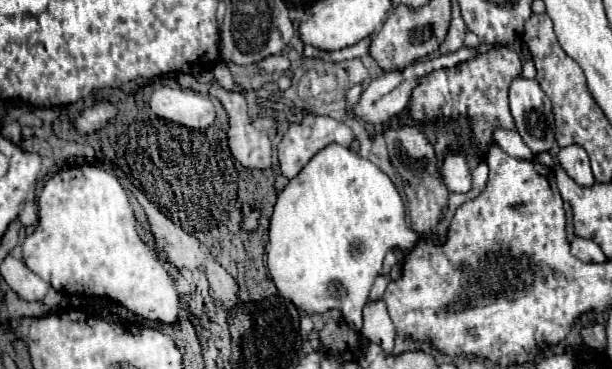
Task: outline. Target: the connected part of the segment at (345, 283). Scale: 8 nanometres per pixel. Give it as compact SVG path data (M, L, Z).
M332 143L318 151L278 195L274 213L270 217L270 243L266 247L266 263L270 277L284 299L292 301L308 315L338 309L342 319L354 331L360 331L362 307L366 305L368 291L382 269L386 251L392 247L410 251L418 239L418 233L406 227L402 197L388 175L374 163L362 159L358 153Z

